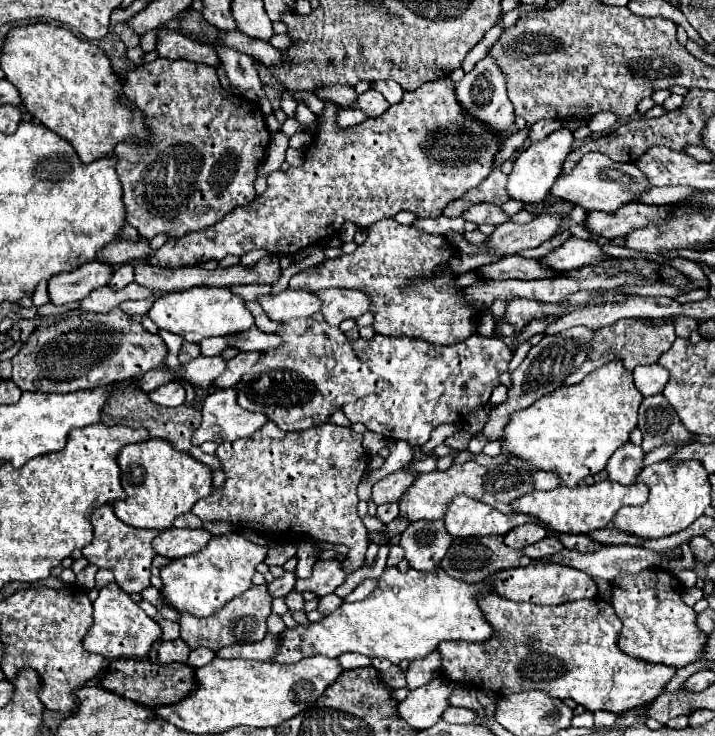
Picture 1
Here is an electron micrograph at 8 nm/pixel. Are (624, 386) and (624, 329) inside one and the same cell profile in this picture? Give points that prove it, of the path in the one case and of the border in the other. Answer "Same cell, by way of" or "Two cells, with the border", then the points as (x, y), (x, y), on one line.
Two cells, with the border (578, 383), (581, 383), (586, 378), (586, 375), (602, 368), (610, 361), (620, 360), (628, 371), (633, 371)

